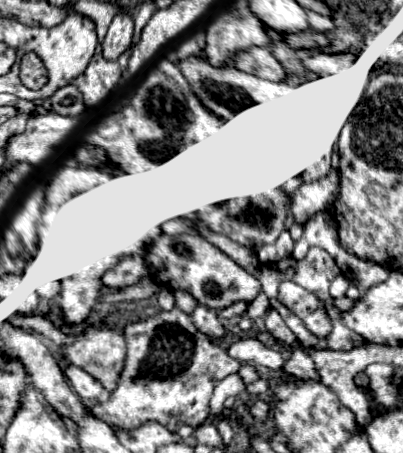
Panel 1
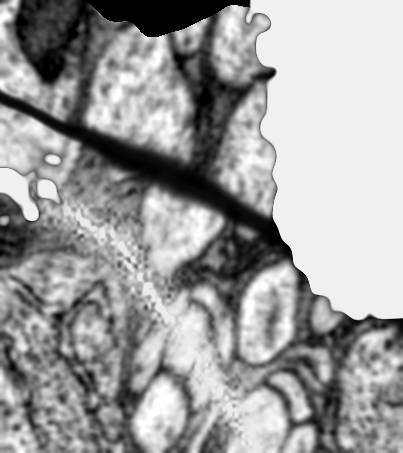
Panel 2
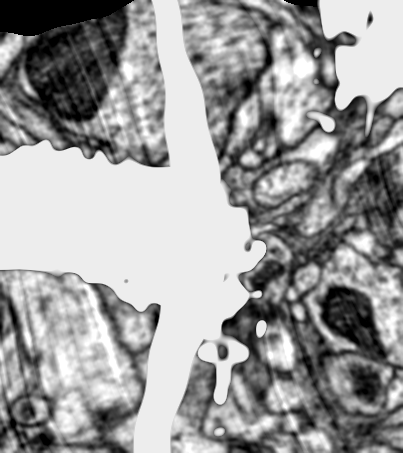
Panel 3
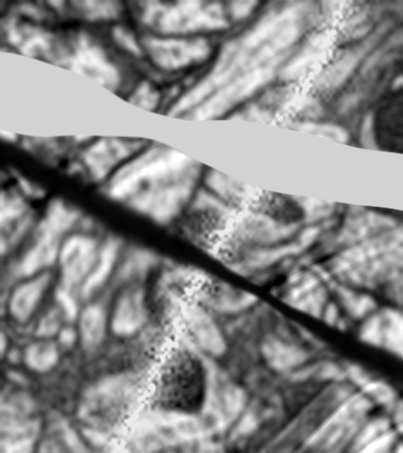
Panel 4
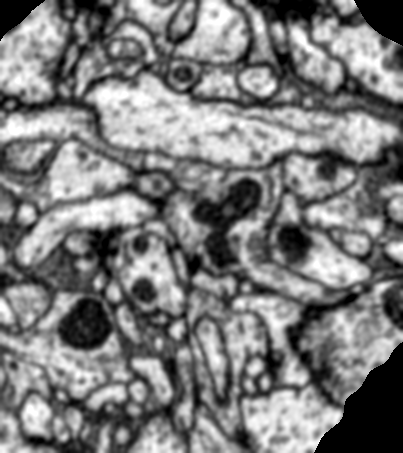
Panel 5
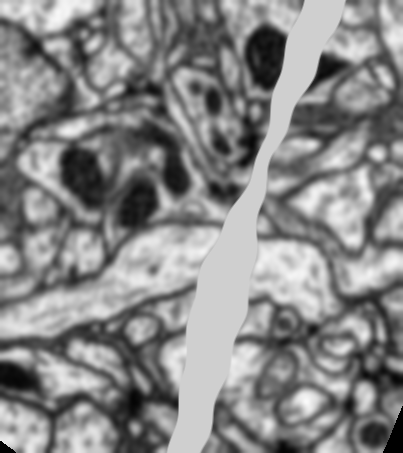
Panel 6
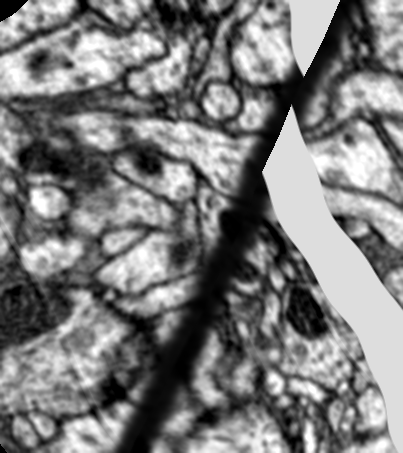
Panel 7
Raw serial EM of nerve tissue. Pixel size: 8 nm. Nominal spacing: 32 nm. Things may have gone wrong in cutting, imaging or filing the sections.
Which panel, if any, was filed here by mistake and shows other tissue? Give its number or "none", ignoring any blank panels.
2

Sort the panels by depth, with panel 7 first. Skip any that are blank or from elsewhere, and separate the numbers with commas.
7, 5, 1, 6, 4, 3

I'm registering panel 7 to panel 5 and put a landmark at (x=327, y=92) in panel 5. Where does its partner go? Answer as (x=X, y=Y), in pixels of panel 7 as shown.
(x=148, y=100)

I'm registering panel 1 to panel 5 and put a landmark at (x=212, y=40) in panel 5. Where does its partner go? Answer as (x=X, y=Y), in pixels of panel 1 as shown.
(x=65, y=61)

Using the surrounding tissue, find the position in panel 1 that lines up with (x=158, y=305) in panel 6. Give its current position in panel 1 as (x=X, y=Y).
(x=116, y=71)

